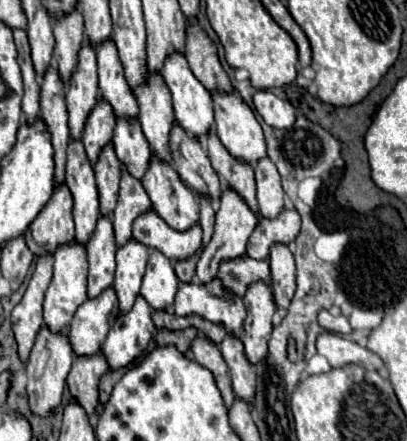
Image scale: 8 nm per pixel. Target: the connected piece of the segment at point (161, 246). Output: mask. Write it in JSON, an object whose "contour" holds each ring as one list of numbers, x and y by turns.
{"contour":[[155,210,135,220,133,238,147,248,159,250,171,262,187,260,201,248,201,228,199,226,191,228,191,232,175,232,173,228,167,228,167,224,159,220,159,216,155,216]]}

